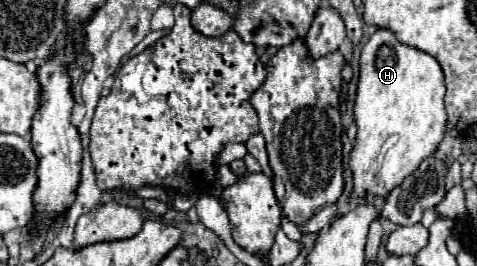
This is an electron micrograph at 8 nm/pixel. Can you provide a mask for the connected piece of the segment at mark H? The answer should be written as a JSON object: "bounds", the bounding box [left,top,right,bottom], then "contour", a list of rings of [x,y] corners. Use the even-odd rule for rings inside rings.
{"bounds":[350,29,446,199],"contour":[[[378,29],[374,35],[370,35],[368,43],[364,43],[362,47],[362,57],[360,57],[360,81],[358,81],[358,93],[356,93],[356,103],[354,103],[354,119],[356,119],[356,127],[358,127],[358,135],[356,135],[356,145],[350,153],[350,167],[352,167],[352,173],[354,173],[354,193],[350,199],[354,197],[362,197],[366,193],[374,193],[374,195],[388,195],[398,183],[402,183],[402,179],[406,175],[410,175],[410,171],[414,171],[418,167],[418,163],[422,163],[422,159],[426,159],[430,153],[434,153],[438,149],[438,143],[442,141],[444,137],[444,131],[446,131],[446,111],[444,111],[444,93],[446,93],[446,87],[444,87],[444,73],[442,73],[442,67],[440,63],[420,51],[420,49],[414,49],[410,45],[404,45],[396,39],[396,35],[390,31],[390,29]]]}

